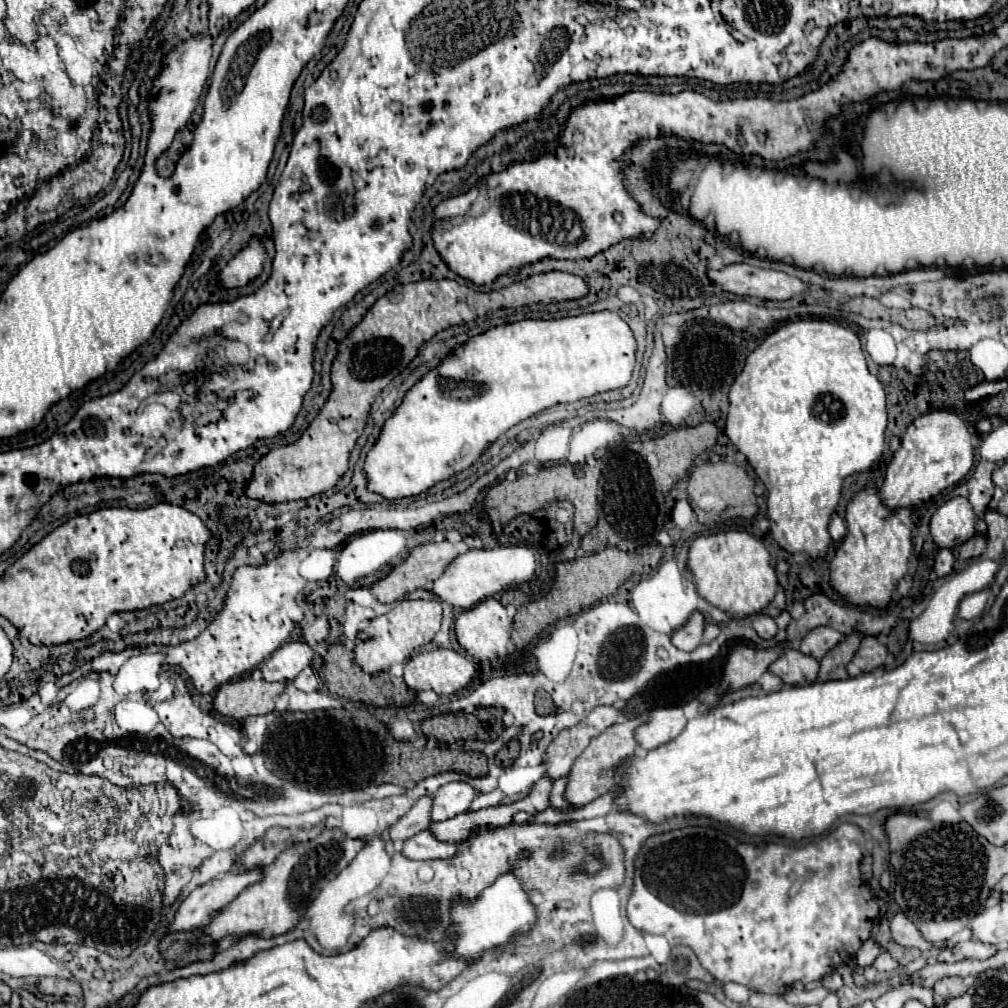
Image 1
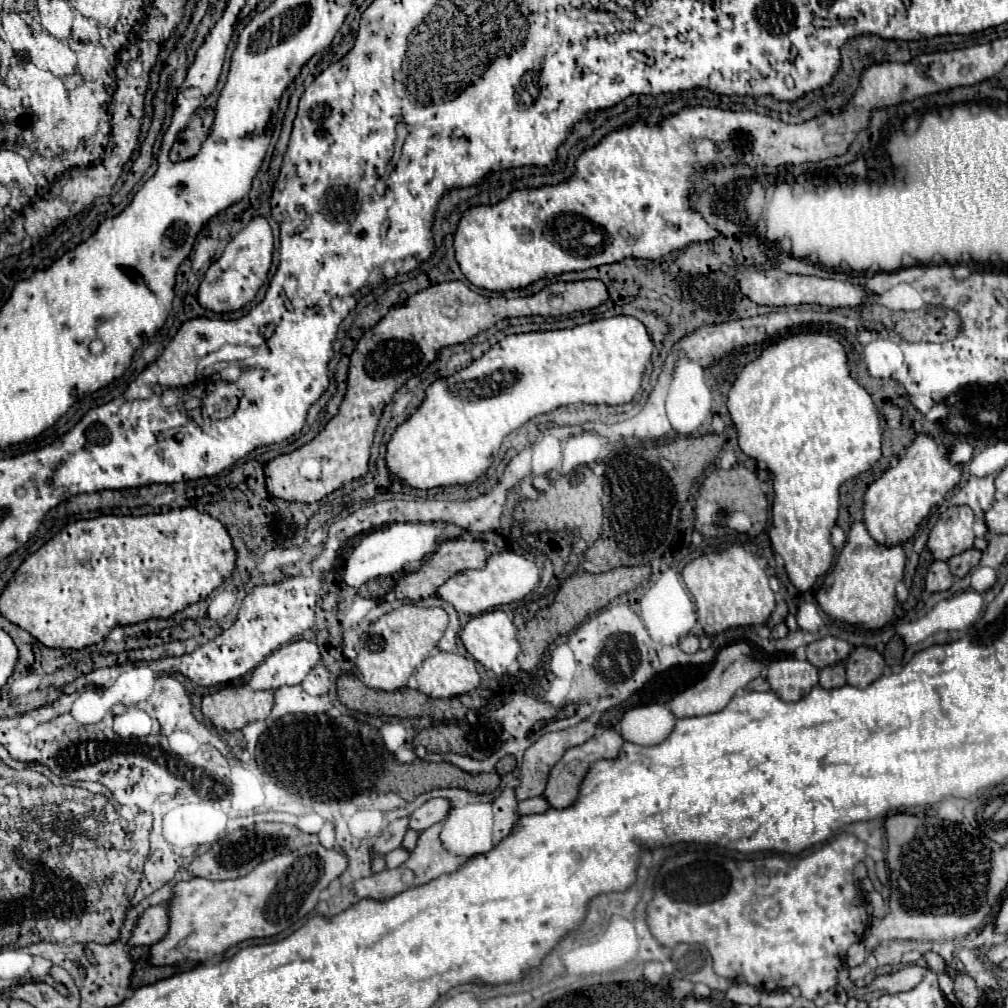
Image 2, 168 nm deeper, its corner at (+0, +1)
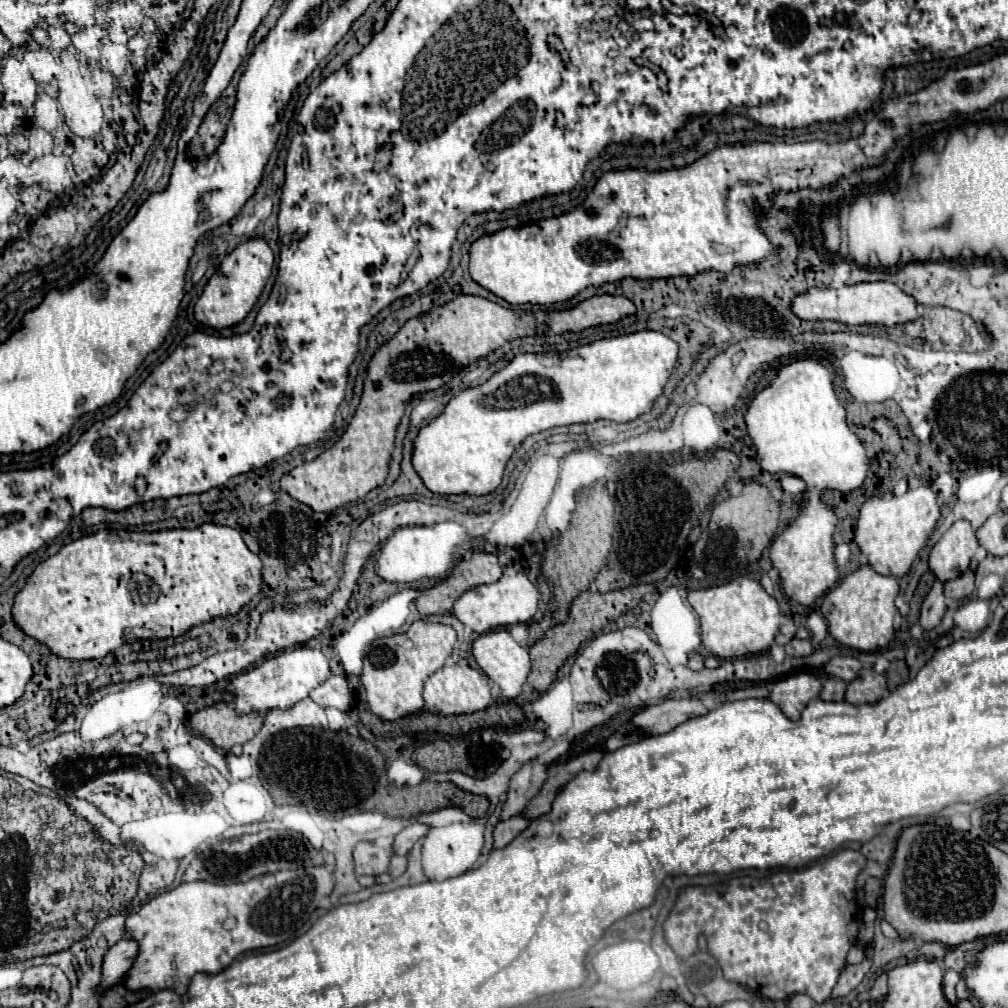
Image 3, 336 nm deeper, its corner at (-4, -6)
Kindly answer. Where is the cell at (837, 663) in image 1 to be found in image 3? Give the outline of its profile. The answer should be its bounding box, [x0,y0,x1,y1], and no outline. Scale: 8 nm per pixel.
[820,679,846,701]

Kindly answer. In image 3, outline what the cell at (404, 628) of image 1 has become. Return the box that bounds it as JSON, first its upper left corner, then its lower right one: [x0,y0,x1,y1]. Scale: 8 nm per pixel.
[360,621,456,721]

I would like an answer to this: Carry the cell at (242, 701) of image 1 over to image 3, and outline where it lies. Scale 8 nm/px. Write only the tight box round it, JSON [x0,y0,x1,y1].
[190,705,264,751]

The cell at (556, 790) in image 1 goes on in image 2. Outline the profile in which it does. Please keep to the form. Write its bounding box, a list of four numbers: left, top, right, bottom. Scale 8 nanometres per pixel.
[518,796,550,816]

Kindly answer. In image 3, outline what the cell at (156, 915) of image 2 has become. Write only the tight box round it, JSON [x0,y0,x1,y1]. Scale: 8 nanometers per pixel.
[100,939,138,989]

